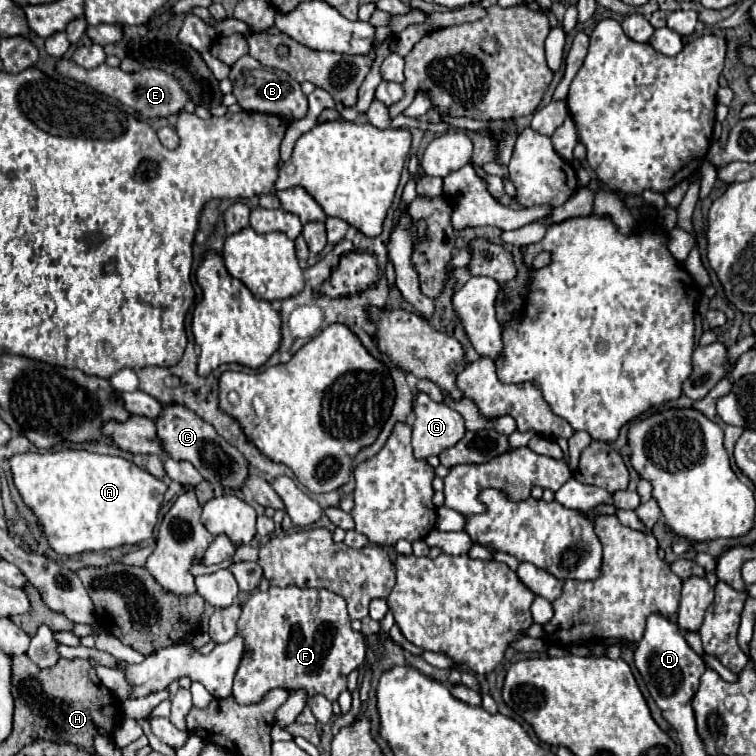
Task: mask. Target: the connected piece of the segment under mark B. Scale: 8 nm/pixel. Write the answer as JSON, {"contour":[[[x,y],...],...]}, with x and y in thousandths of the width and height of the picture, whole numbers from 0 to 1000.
{"contour":[[[321,73],[306,89],[303,104],[308,110],[308,126],[313,128],[313,136],[324,147],[358,149],[358,152],[377,155],[382,160],[393,160],[393,157],[403,155],[403,149],[406,149],[406,126],[398,120],[398,112],[390,104],[385,104],[377,94],[366,94],[366,91],[348,89],[332,73]]]}

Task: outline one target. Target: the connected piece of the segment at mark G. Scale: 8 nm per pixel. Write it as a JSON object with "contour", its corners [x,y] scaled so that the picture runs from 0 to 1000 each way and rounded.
{"contour":[[[552,520],[546,546],[546,597],[552,607],[581,602],[615,575],[615,554],[589,533],[567,528],[565,520]]]}

